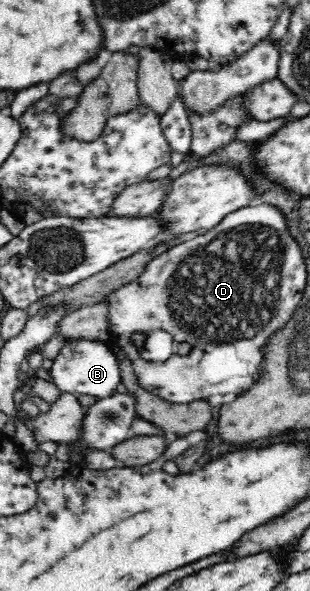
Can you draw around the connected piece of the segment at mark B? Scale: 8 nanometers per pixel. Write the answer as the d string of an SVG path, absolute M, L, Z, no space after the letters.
M77 337L66 341L52 365L47 369L50 381L61 393L77 395L93 395L99 400L116 393L117 385L122 384L119 361L110 348L110 342L105 340L85 339Z

